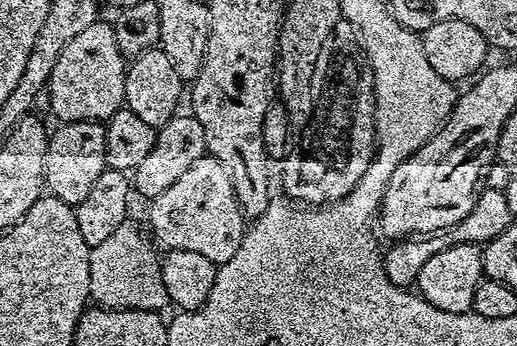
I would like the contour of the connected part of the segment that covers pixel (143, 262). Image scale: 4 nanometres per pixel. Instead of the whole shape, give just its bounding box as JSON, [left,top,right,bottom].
[89,220,169,312]

